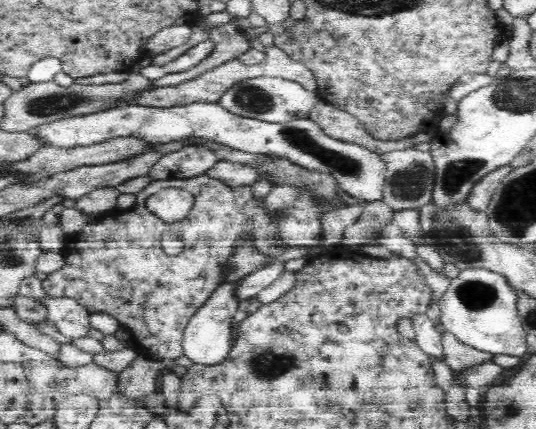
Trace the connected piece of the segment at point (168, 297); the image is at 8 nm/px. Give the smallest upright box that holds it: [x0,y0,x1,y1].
[42,175,273,358]

